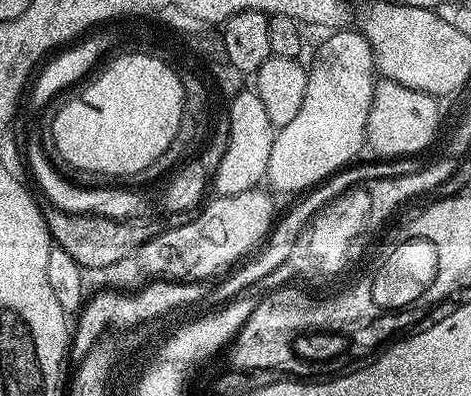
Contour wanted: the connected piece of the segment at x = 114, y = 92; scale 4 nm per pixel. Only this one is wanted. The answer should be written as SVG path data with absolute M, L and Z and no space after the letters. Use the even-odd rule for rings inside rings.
M114 59L109 62L106 71L102 71L75 99L66 99L62 107L58 109L53 123L49 124L48 131L54 134L54 147L62 154L62 159L66 163L71 163L74 167L79 167L82 171L95 171L98 175L126 175L133 177L138 168L152 165L152 160L163 150L173 134L173 127L176 126L179 102L177 101L177 84L174 76L171 75L161 64L153 64L151 60L142 59Z

